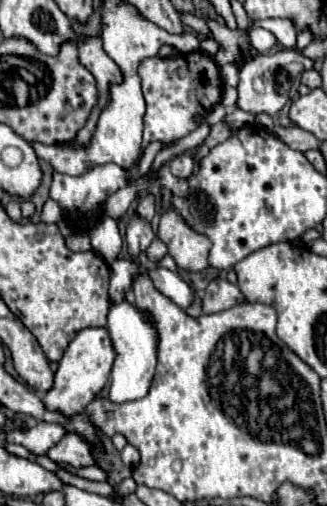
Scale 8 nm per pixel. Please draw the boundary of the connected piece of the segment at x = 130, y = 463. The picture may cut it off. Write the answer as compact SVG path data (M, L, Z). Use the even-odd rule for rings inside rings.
M126 445L124 451L122 451L122 461L124 461L126 467L134 469L138 465L138 461L140 461L140 455L138 455L138 451L132 445Z

